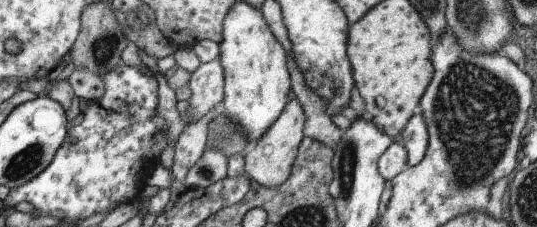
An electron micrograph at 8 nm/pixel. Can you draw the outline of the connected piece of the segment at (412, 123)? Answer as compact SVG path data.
M419 111L407 121L405 129L401 131L398 138L401 139L403 149L407 153L407 166L417 165L425 155L428 140L427 129Z

